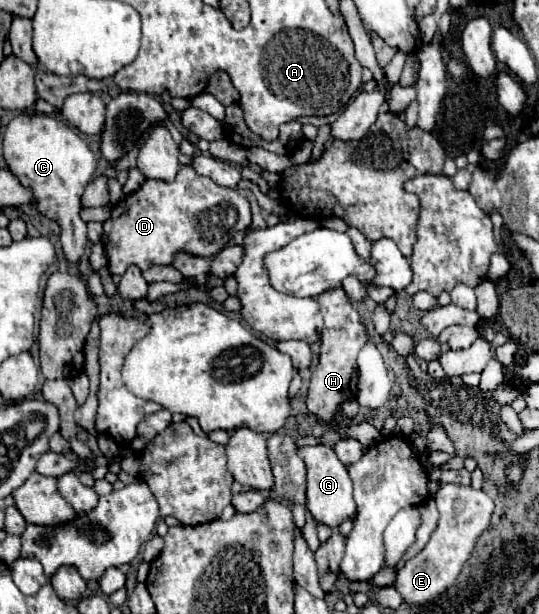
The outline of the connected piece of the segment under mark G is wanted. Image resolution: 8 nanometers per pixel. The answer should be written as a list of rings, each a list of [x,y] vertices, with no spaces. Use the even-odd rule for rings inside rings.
[[[321,444],[297,448],[297,454],[303,458],[307,466],[307,508],[313,514],[313,518],[331,528],[337,528],[347,518],[355,518],[353,484],[347,474],[347,468],[339,462],[335,450]]]

